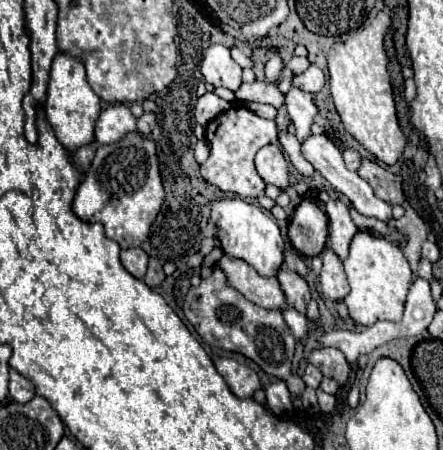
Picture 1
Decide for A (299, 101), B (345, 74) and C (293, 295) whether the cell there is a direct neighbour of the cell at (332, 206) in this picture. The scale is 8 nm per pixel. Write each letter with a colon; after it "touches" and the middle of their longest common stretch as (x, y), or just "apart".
A: apart
B: apart
C: apart

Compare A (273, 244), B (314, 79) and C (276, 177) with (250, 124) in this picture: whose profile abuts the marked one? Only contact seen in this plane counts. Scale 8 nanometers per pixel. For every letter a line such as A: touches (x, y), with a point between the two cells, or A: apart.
A: touches (240, 197)
B: apart
C: touches (254, 162)

